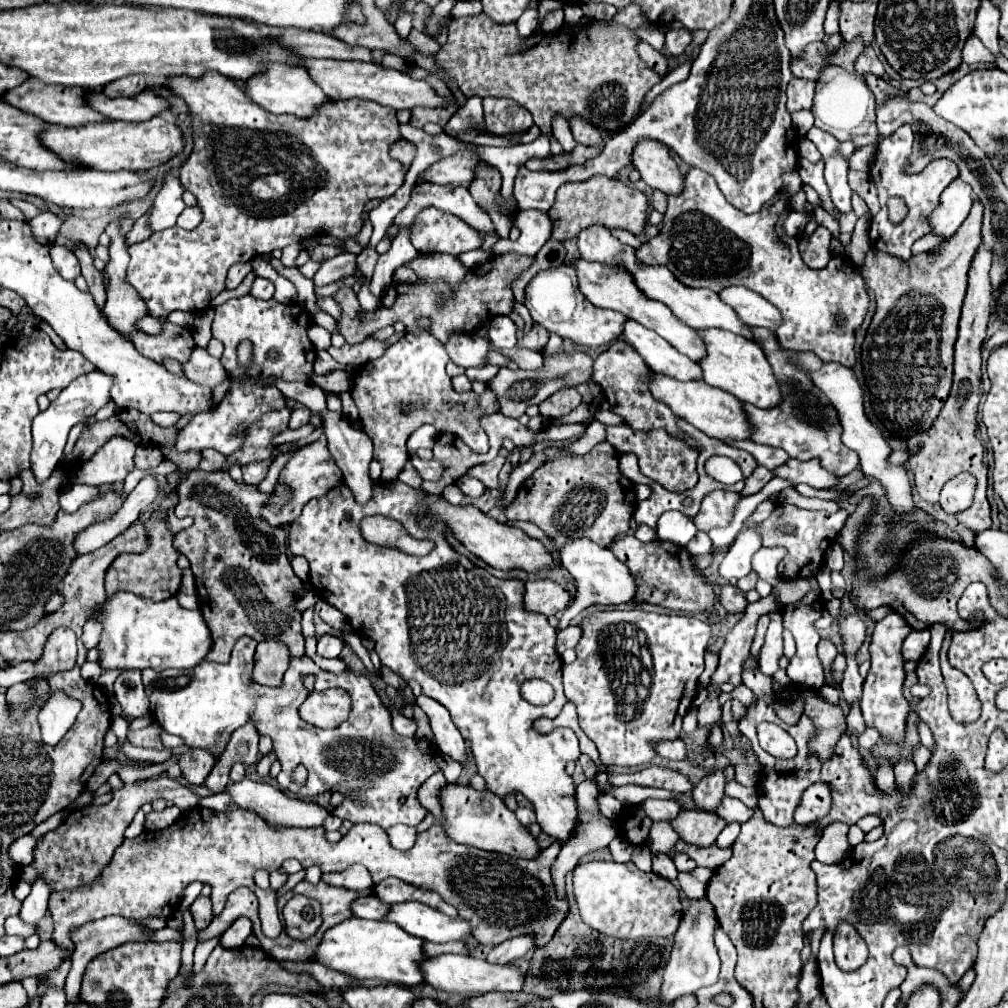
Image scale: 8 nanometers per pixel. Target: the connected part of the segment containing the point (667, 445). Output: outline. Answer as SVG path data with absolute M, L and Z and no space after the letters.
M608 426L606 428L606 440L618 450L618 452L632 452L638 456L640 462L640 470L644 476L652 478L654 482L658 482L660 486L664 486L670 492L684 492L696 486L698 482L698 474L696 474L696 450L686 446L684 442L674 440L668 432L664 430L648 430L648 432L640 432L634 430L632 426Z

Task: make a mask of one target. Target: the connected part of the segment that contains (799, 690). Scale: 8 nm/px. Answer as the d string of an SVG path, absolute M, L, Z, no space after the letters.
M772 680L772 694L778 702L796 702L804 700L804 714L812 720L814 724L814 736L808 740L808 750L810 754L818 756L820 762L826 758L832 758L834 746L838 738L846 730L846 720L844 712L840 706L826 704L824 698L820 696L818 690L810 690L808 686L782 686L776 680Z

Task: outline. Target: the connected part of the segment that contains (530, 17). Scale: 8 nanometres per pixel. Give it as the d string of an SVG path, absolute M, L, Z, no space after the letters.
M538 2L534 6L530 6L530 10L524 12L522 18L516 22L516 28L518 28L518 36L520 38L528 38L530 34L534 34L534 32L540 30L538 28L538 12L536 12L536 6L538 6Z

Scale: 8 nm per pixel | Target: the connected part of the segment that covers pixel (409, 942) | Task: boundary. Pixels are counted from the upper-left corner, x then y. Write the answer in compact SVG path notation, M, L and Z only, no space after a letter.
M348 918L338 926L324 932L322 942L316 946L312 960L342 972L360 982L384 982L384 984L404 984L414 986L422 982L418 964L426 956L422 954L422 938L406 934L400 926L378 920Z

